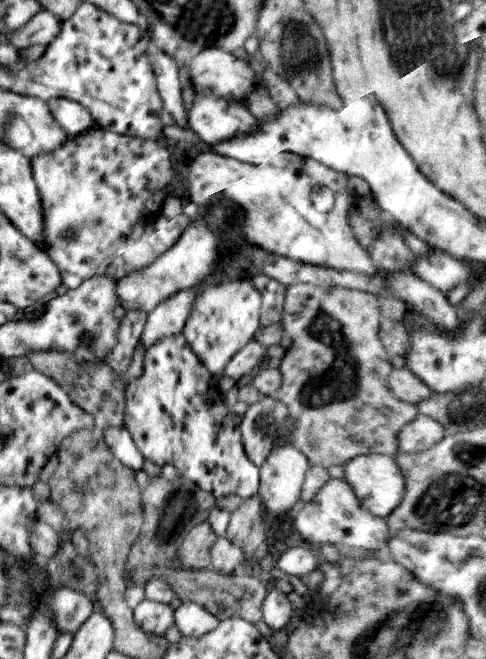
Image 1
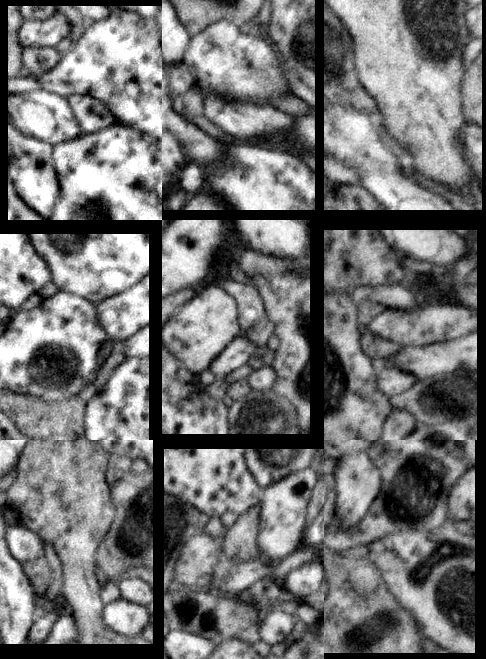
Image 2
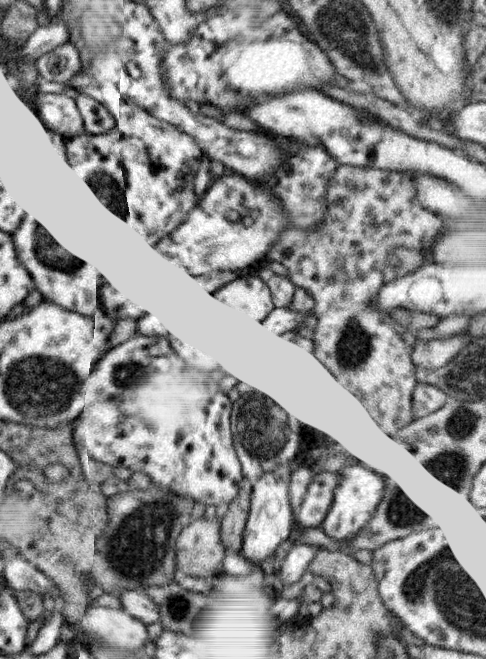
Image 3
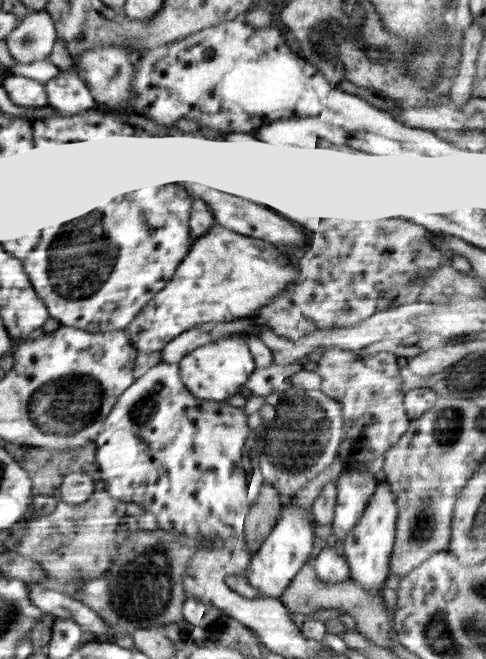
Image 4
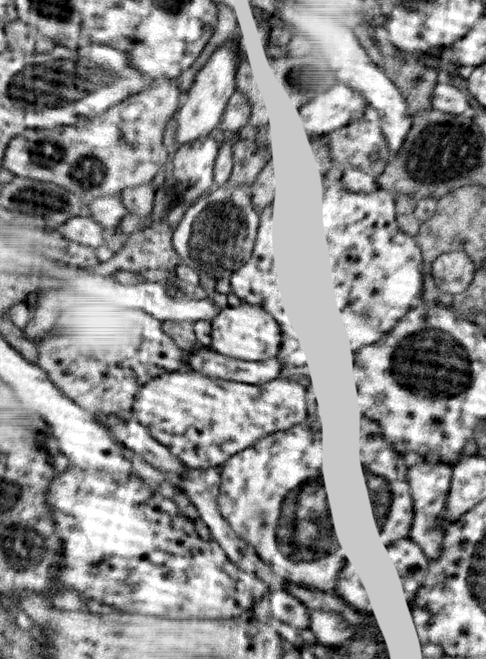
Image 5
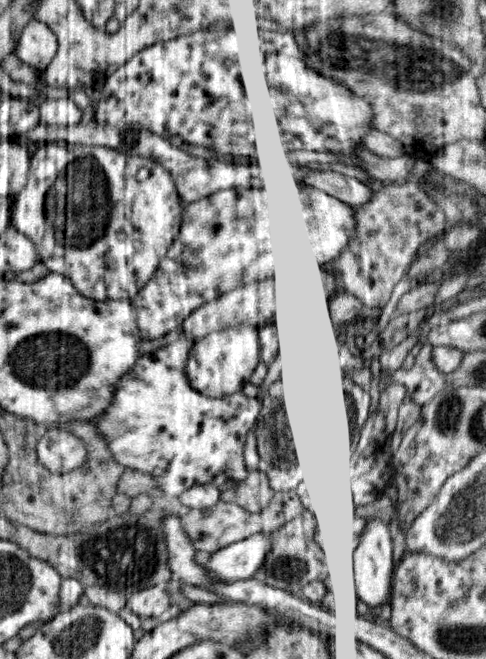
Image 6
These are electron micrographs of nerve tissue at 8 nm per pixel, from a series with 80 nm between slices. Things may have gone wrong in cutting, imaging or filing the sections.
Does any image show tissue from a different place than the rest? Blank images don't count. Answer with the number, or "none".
none

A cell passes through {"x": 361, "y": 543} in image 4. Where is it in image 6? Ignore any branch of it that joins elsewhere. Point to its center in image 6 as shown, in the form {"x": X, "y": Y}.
{"x": 373, "y": 570}

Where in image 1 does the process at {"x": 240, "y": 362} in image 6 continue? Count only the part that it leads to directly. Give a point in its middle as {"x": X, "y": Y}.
{"x": 222, "y": 322}

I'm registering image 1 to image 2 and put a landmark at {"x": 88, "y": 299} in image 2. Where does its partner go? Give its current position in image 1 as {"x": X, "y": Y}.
{"x": 114, "y": 276}

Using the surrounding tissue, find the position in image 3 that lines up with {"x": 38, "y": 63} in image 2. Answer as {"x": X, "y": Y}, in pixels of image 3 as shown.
{"x": 55, "y": 66}

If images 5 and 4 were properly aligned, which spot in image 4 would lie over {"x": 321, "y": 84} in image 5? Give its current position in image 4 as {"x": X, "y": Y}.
{"x": 284, "y": 596}

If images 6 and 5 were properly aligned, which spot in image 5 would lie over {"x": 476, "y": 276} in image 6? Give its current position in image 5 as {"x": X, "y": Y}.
{"x": 27, "y": 293}

